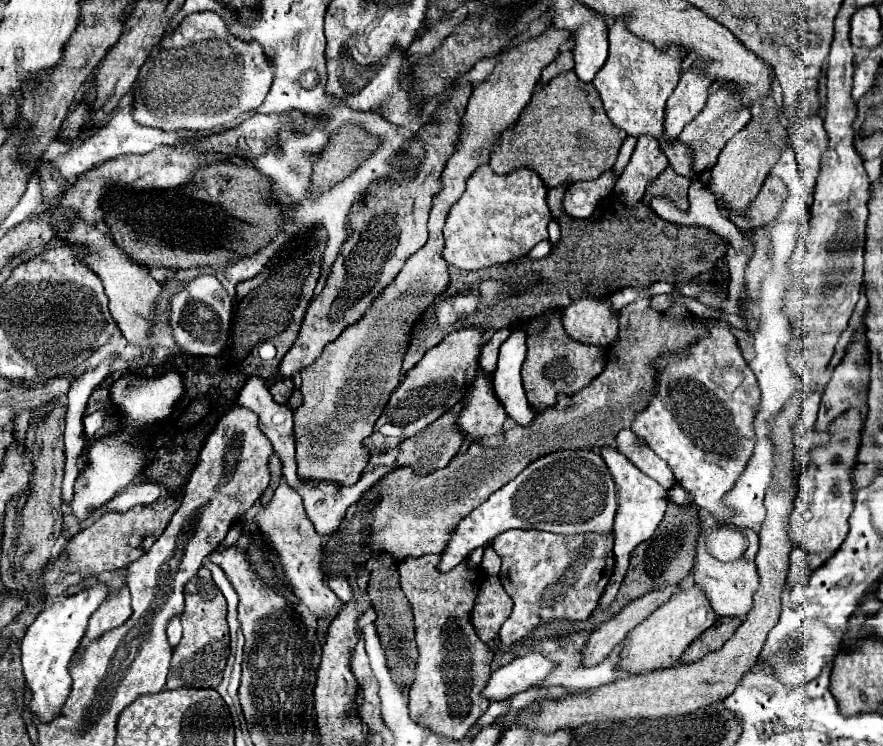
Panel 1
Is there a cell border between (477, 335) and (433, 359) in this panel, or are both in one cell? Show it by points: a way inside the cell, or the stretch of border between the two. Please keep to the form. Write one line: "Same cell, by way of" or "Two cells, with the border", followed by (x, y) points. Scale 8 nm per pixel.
Same cell, by way of (455, 348)

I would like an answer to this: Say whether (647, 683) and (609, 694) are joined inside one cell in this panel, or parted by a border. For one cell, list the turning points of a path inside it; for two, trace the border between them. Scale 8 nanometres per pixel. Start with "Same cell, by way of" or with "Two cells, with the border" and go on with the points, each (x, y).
Same cell, by way of (629, 692)

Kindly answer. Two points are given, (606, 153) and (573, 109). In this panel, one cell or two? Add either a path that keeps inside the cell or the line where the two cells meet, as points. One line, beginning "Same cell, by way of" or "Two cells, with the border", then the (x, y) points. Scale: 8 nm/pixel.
Same cell, by way of (588, 132)

